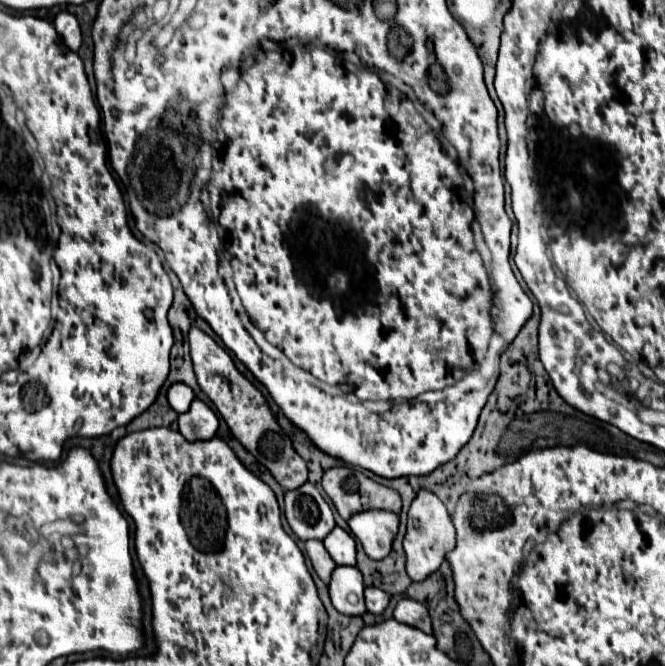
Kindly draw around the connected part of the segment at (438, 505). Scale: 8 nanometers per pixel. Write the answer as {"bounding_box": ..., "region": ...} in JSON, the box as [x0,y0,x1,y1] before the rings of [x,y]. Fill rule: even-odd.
{"bounding_box":[403,491,455,581],"region":[[[419,491],[411,509],[409,509],[409,521],[407,521],[407,535],[403,539],[403,547],[407,553],[407,573],[413,581],[423,581],[431,573],[435,573],[441,563],[445,561],[447,553],[455,547],[455,527],[451,521],[451,515],[443,501],[433,495],[431,491]]]}

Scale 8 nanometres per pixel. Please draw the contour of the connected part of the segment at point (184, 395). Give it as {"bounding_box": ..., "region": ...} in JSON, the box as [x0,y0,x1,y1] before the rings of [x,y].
{"bounding_box":[167,383,195,413],"region":[[[173,383],[169,393],[167,393],[167,399],[169,399],[169,405],[177,411],[177,413],[185,413],[185,409],[189,409],[191,401],[195,399],[195,393],[189,385],[185,383]]]}

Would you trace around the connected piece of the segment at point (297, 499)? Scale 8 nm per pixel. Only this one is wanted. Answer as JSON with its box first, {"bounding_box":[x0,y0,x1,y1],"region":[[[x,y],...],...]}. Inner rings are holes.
{"bounding_box":[285,483,335,541],"region":[[[311,483],[285,493],[285,517],[293,533],[303,541],[325,539],[335,527],[335,517],[329,503]]]}

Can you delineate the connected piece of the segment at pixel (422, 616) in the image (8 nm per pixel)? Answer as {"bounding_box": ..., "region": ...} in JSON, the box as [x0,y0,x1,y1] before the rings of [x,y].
{"bounding_box":[393,599,433,633],"region":[[[401,599],[399,605],[395,607],[395,613],[393,617],[399,621],[399,623],[405,623],[405,625],[411,625],[411,627],[417,627],[425,633],[433,633],[433,625],[431,625],[431,615],[427,611],[427,607],[415,599]]]}

